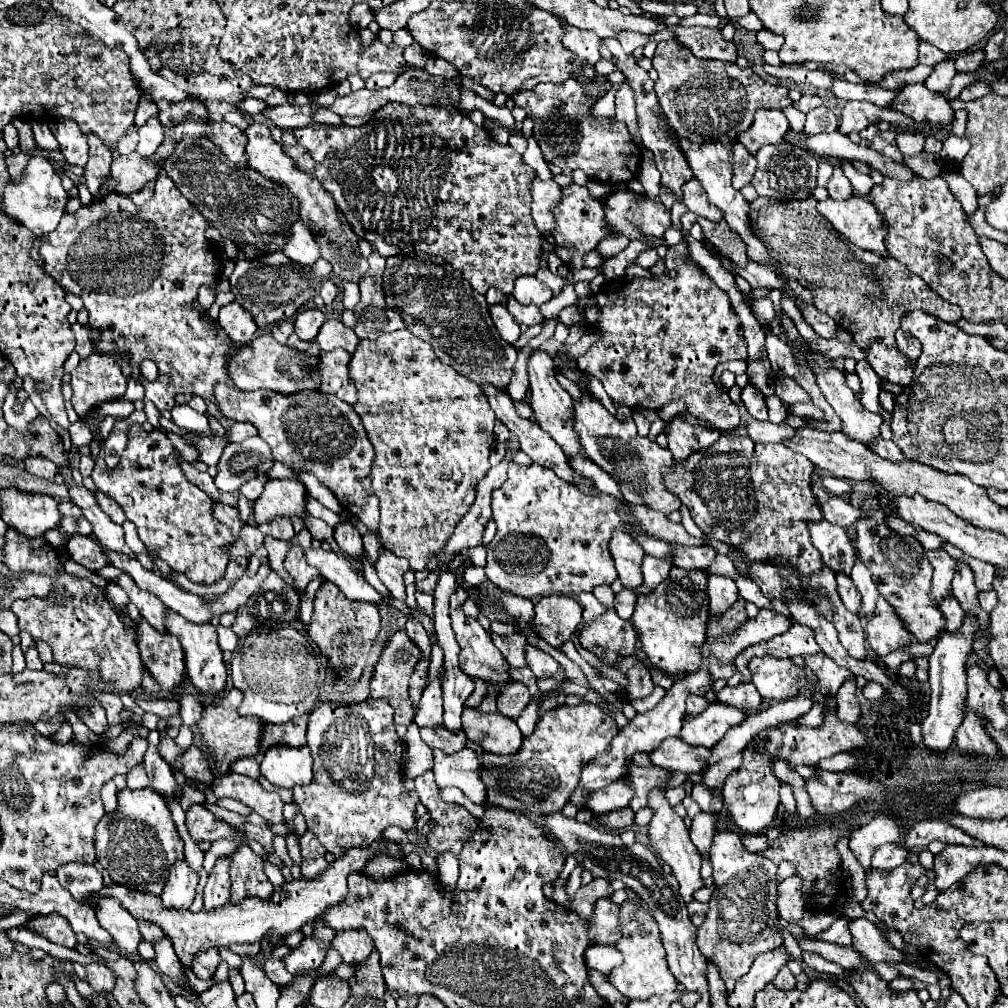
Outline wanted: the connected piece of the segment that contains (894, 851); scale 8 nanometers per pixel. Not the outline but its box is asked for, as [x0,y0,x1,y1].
[872,845,910,871]

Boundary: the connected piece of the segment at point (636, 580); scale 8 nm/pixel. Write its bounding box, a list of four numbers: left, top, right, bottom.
[610,529,642,589]

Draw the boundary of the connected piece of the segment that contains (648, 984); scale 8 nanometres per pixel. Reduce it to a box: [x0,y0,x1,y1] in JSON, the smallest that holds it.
[606,899,678,999]

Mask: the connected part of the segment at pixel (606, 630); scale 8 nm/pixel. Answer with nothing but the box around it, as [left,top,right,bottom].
[580,585,636,665]

